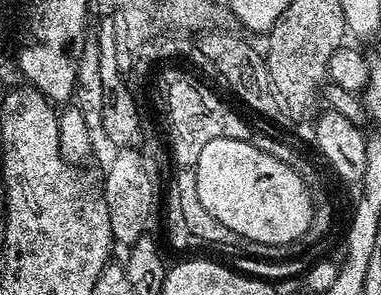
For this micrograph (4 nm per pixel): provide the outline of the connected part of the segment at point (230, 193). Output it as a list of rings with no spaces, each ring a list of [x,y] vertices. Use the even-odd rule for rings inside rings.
[[[212,138],[192,169],[192,187],[199,202],[228,230],[246,240],[285,240],[298,242],[313,218],[310,191],[300,175],[290,176],[282,163],[263,150],[236,138]]]

